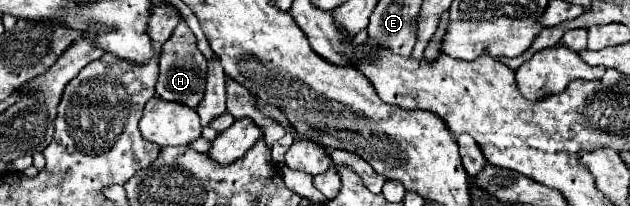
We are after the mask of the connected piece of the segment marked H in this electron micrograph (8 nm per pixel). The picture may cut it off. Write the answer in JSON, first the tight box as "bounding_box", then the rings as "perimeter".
{"bounding_box":[155,22,207,108],"perimeter":[[[183,22],[177,24],[173,36],[163,44],[161,60],[159,60],[159,80],[157,80],[157,94],[155,98],[169,100],[169,102],[179,102],[189,108],[195,108],[205,94],[205,84],[207,84],[207,60],[199,52],[195,36],[191,28]]]}

